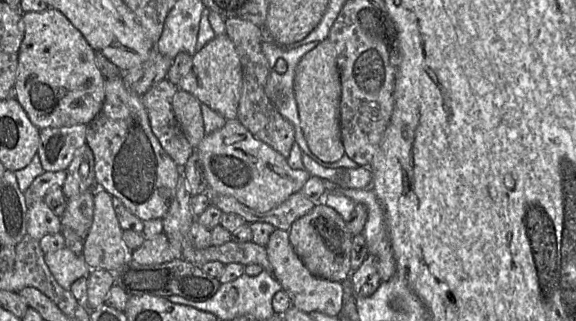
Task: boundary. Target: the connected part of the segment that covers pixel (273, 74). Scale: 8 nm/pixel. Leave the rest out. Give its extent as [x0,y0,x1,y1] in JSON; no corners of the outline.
[262,41,320,161]

